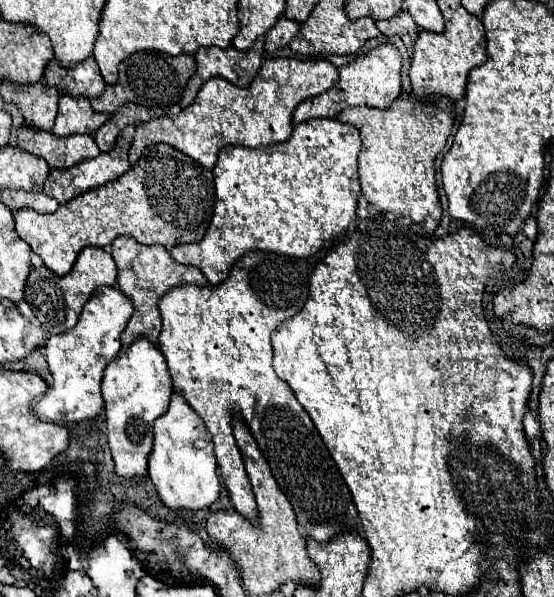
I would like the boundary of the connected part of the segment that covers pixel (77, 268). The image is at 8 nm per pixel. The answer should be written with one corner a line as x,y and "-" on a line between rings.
87,246
79,254
73,270
67,276
55,276
47,268
41,268
41,270
33,268
29,274
29,280
27,280
27,288
25,288
27,298
25,300
33,308
37,320
43,324
43,328
49,334
65,334
67,330
71,330
77,324
79,314
81,314
85,302
89,300
89,296
101,286
113,286
115,278
117,278
117,268
115,268
111,254
107,254
101,248

